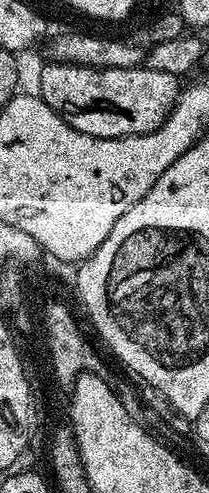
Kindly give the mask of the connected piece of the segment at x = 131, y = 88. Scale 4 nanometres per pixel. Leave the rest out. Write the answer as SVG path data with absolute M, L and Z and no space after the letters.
M47 62L39 72L38 95L60 116L66 124L81 134L97 138L140 136L157 130L167 121L175 109L175 101L181 91L180 77L165 74L165 70L153 70L146 66L138 68L82 68L76 64Z

